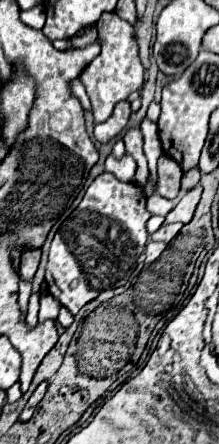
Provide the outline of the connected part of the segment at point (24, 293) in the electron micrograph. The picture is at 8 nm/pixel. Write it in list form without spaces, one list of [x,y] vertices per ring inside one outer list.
[[[20,276],[18,302],[22,310],[23,320],[26,318],[26,315],[27,315],[28,300],[29,300],[31,292],[32,292],[31,282],[24,281],[22,277]]]

